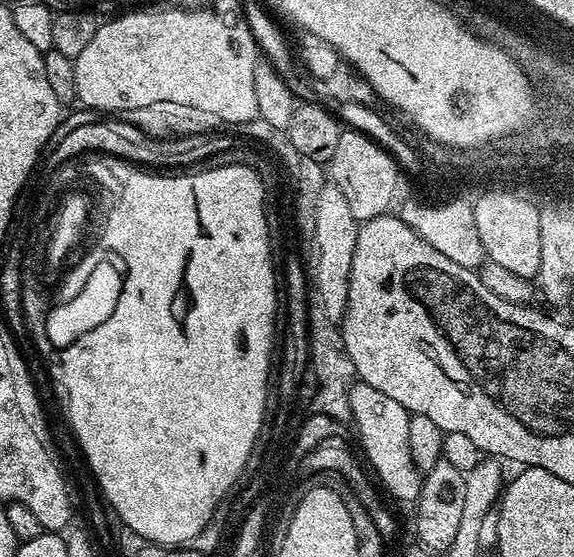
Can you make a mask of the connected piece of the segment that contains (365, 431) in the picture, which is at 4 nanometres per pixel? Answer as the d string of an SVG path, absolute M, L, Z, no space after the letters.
M359 380L352 385L347 394L347 403L351 409L353 430L359 433L359 442L363 445L362 457L367 457L366 465L373 471L374 477L379 477L378 485L388 495L392 494L399 502L414 503L419 497L421 472L413 464L409 456L409 420L411 414L397 400L385 396L385 392L377 392L377 388L367 386Z

